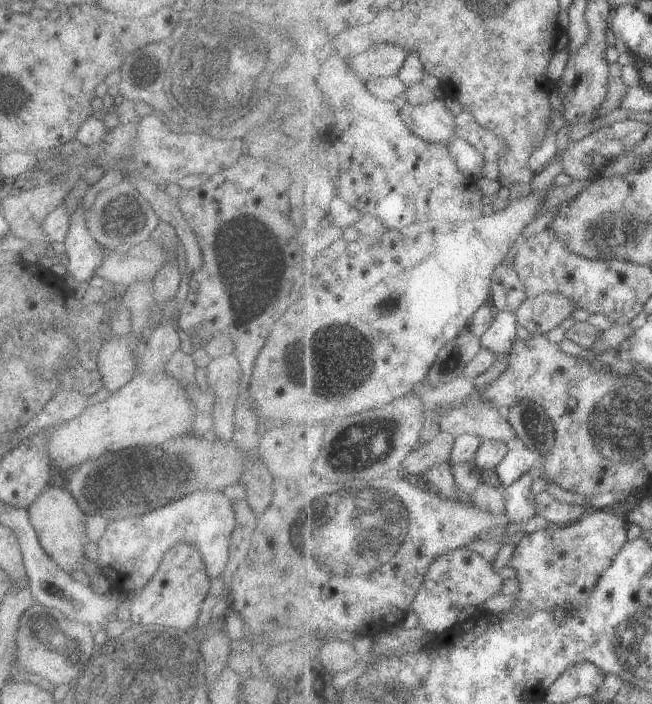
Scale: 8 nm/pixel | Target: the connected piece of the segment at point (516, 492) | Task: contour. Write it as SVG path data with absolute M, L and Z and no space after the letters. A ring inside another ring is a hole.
M532 468L520 480L517 480L514 484L503 490L512 523L528 522L530 518L538 515L536 506L538 494L532 491L532 484L534 484L539 472L539 469ZM532 471L533 475L531 475Z

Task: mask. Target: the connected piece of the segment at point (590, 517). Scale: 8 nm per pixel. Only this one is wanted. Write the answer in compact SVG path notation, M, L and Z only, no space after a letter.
M592 509L586 517L577 523L569 525L550 524L546 529L538 530L534 533L523 534L516 543L516 549L508 566L516 568L516 578L520 582L520 591L516 595L516 600L512 610L516 614L523 612L533 613L539 610L552 612L559 619L564 613L584 608L586 597L591 595L600 582L604 572L610 568L616 558L628 542L628 519L622 515L607 509Z

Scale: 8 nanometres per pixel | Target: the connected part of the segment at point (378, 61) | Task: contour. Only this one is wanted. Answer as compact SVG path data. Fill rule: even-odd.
M378 44L368 52L350 58L350 68L358 70L362 80L368 82L374 78L400 74L406 58L408 58L408 52L404 48L394 44Z

